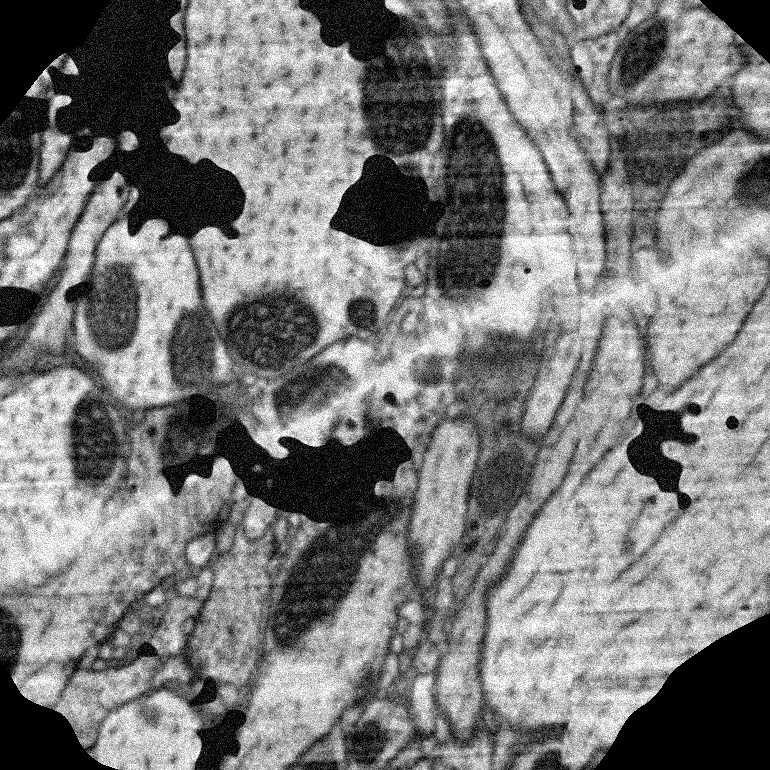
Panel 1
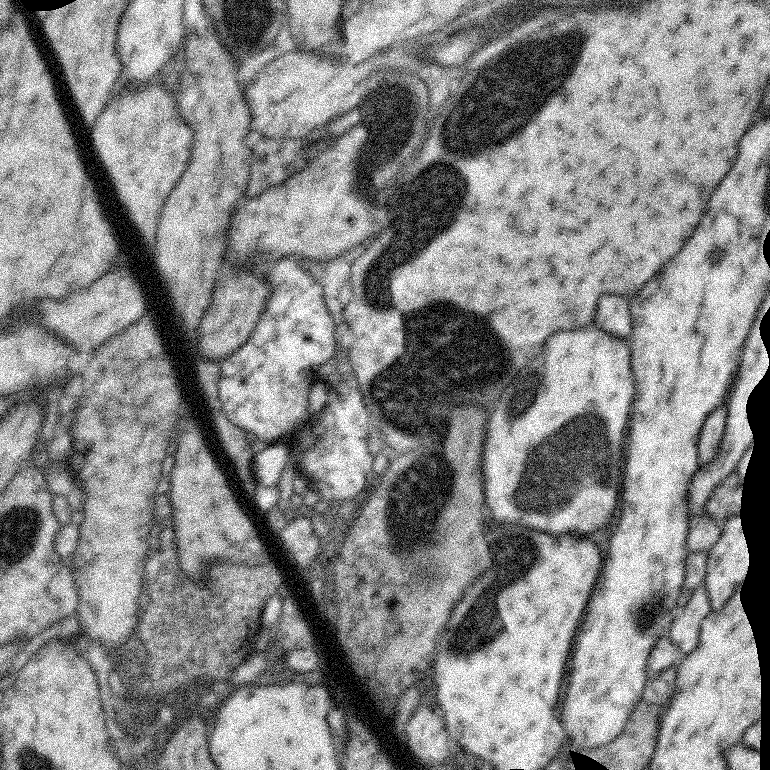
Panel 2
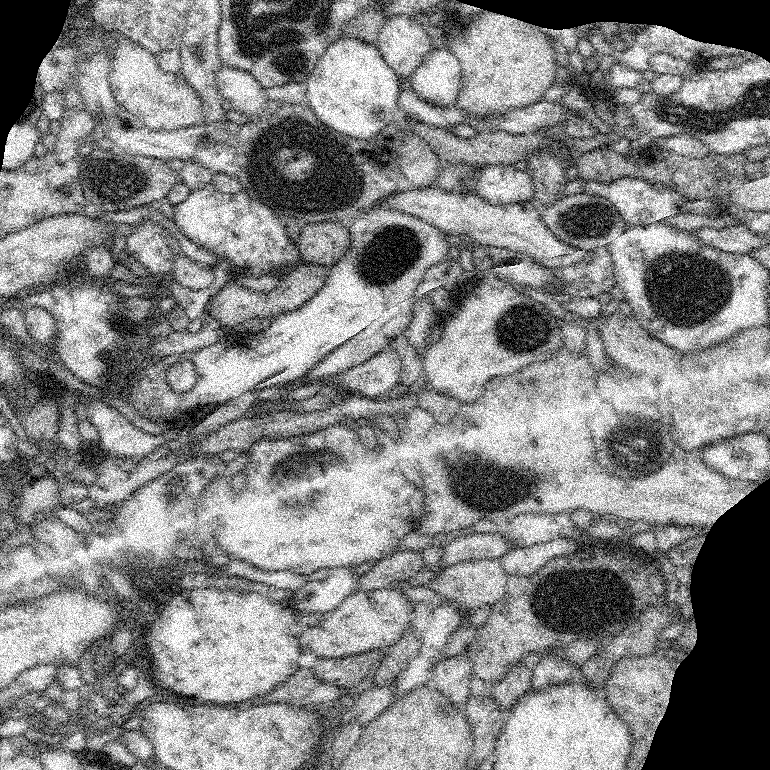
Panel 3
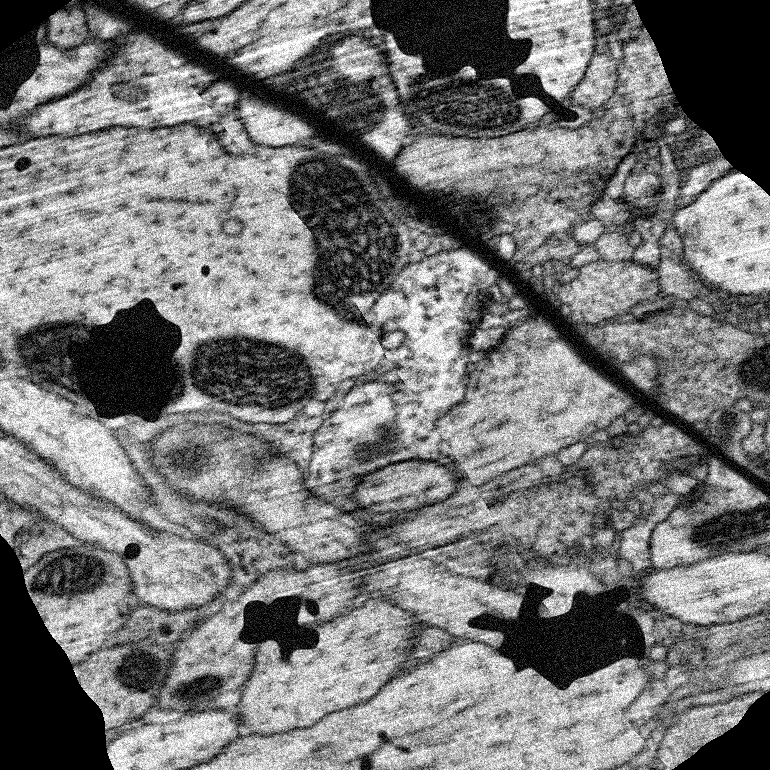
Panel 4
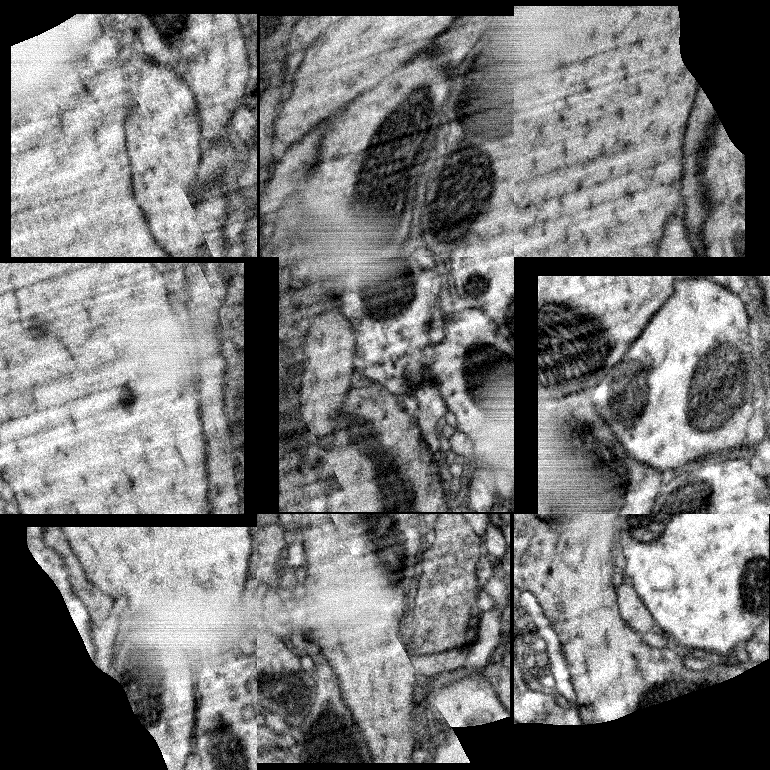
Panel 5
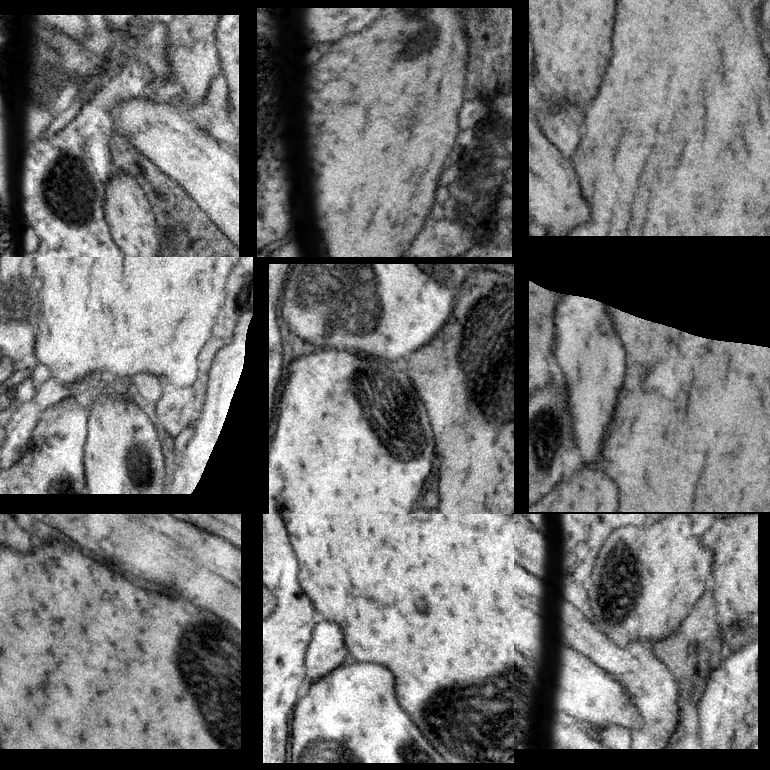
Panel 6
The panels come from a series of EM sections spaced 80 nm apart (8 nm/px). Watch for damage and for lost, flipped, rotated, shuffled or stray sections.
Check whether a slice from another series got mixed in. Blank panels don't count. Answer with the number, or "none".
3

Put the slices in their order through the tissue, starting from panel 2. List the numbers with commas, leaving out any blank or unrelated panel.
2, 4, 6, 5, 1

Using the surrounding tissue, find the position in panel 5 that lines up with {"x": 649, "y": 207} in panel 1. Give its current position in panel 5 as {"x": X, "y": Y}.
{"x": 251, "y": 58}

